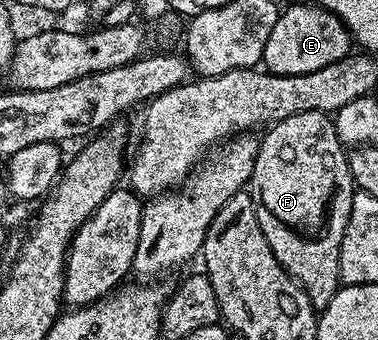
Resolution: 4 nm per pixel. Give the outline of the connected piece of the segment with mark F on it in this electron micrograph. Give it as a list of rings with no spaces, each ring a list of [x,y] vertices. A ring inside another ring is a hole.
[[[323,111],[294,113],[294,117],[279,119],[271,124],[264,133],[250,180],[250,194],[256,206],[258,225],[262,225],[262,233],[266,233],[266,241],[270,241],[270,249],[274,249],[274,257],[278,257],[292,278],[300,282],[313,307],[322,309],[330,305],[342,286],[342,237],[350,221],[350,209],[358,190],[350,173],[349,152],[338,137],[333,116]]]

